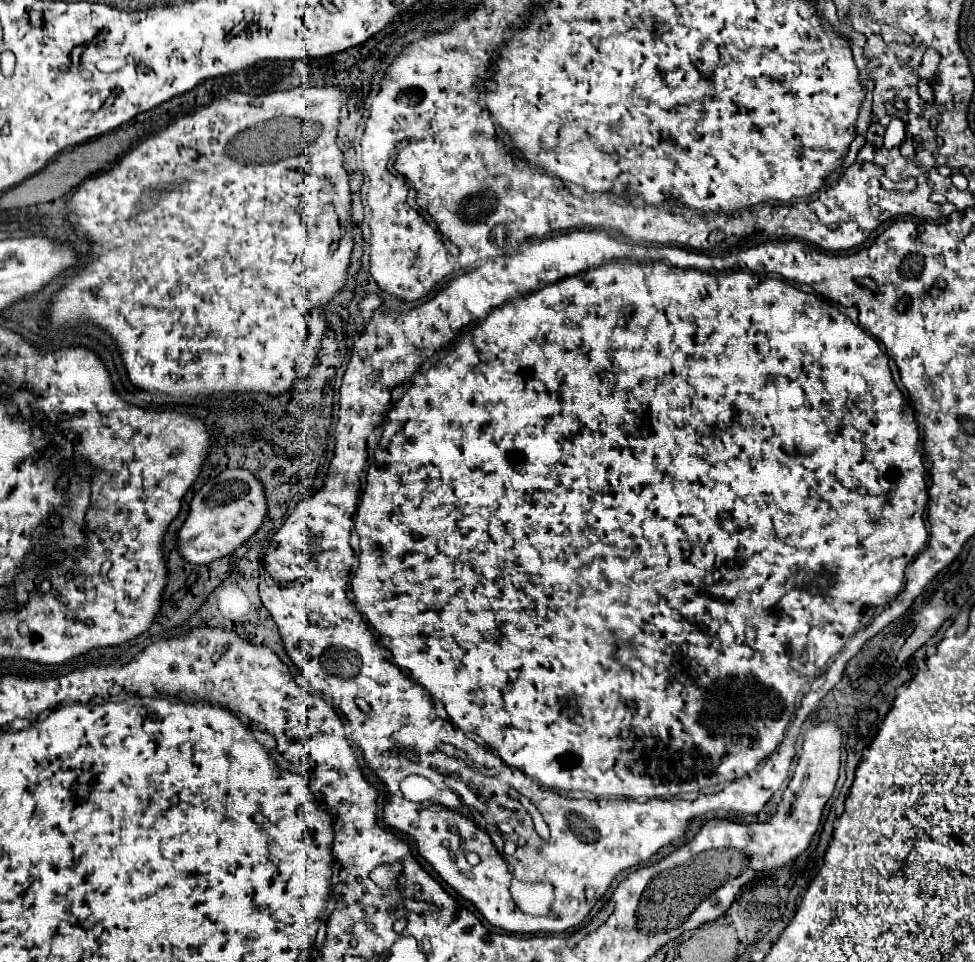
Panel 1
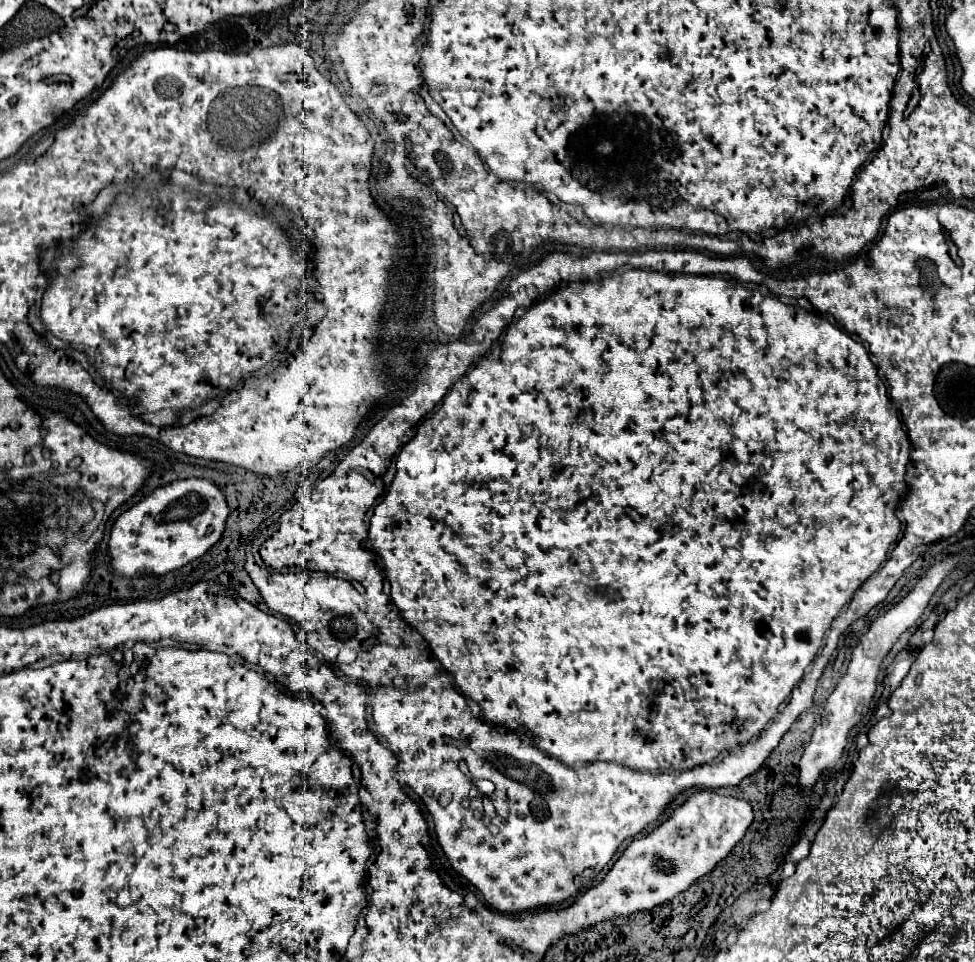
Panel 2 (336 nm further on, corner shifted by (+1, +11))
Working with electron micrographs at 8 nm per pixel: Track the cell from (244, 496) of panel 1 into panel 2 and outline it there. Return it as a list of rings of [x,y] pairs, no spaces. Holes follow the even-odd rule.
[[[189,478],[169,482],[125,510],[111,526],[107,544],[109,568],[115,576],[131,578],[139,572],[163,576],[203,556],[223,534],[229,506],[223,492],[209,480]]]

